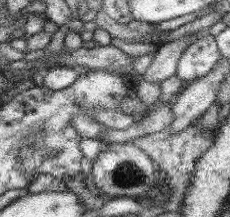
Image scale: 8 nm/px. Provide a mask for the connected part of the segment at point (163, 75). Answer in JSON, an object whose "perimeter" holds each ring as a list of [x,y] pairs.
{"perimeter":[[[198,33],[188,34],[188,36],[182,36],[174,42],[159,46],[159,49],[155,51],[152,63],[146,68],[146,72],[142,76],[142,81],[160,84],[175,76],[182,53],[192,44],[192,37],[196,37],[196,35]]]}

